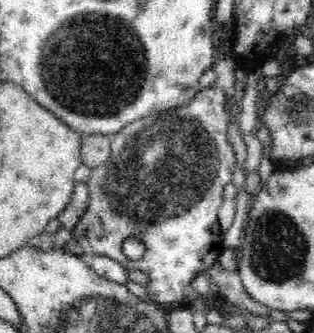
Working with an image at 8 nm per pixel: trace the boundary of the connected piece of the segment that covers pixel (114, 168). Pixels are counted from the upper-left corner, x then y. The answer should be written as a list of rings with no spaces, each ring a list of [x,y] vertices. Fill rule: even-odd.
[[[219,86],[207,87],[201,89],[198,93],[186,104],[180,107],[171,109],[165,109],[153,113],[151,116],[134,120],[131,124],[124,126],[119,132],[116,132],[112,136],[111,141],[111,154],[108,161],[105,164],[101,164],[100,167],[92,168],[90,175],[86,181],[89,187],[89,202],[85,209],[85,214],[81,217],[81,220],[73,228],[71,239],[65,246],[64,250],[69,253],[73,253],[78,257],[85,256],[85,254],[98,254],[99,256],[107,256],[121,263],[130,273],[141,270],[144,274],[147,274],[151,279],[145,286],[147,290],[147,300],[154,301],[159,305],[168,306],[173,302],[187,302],[187,297],[190,299],[190,295],[194,295],[192,289],[192,282],[196,275],[207,271],[215,263],[219,254],[224,249],[223,247],[223,231],[219,225],[219,218],[217,212],[223,202],[223,190],[225,190],[225,184],[229,184],[232,180],[233,172],[236,170],[237,160],[235,159],[235,150],[227,139],[227,128],[229,128],[229,120],[231,120],[231,113],[229,109],[225,107],[226,92]],[[127,238],[137,238],[139,242],[145,246],[145,254],[139,260],[129,260],[125,254],[121,253],[121,244],[127,240]]]

